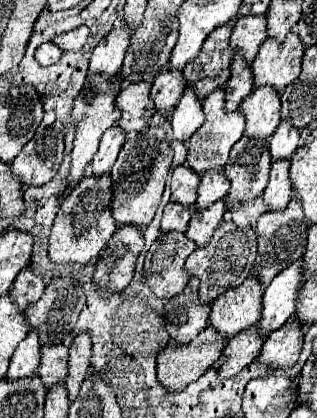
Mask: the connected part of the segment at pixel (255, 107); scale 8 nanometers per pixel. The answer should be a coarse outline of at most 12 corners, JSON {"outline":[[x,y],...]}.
{"outline":[[273,87],[253,89],[241,103],[245,135],[269,137],[281,121]]}

